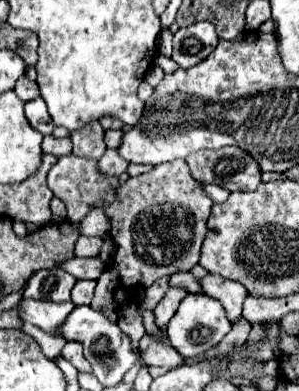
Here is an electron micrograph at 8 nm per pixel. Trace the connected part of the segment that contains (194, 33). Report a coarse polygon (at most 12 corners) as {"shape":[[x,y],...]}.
{"shape":[[207,21],[173,35],[173,61],[189,69],[207,59],[217,41]]}

